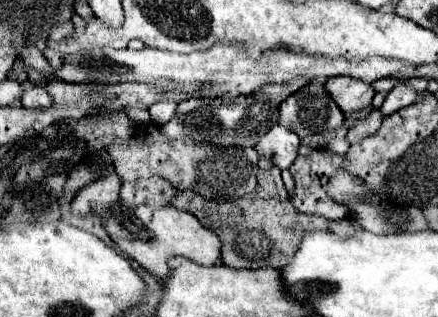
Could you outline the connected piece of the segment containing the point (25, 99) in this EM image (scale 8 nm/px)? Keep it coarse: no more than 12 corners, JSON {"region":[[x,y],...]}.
{"region":[[31,86],[21,96],[25,108],[45,108],[53,98],[43,86]]}

